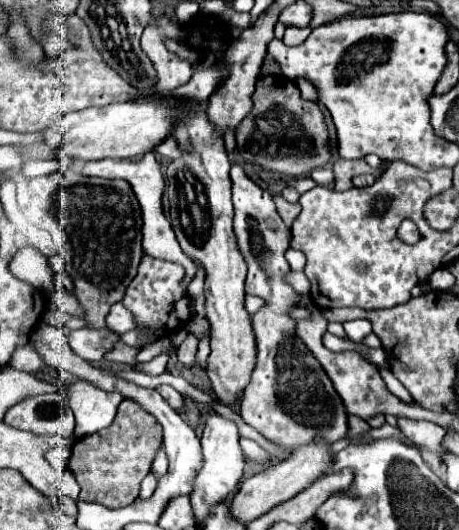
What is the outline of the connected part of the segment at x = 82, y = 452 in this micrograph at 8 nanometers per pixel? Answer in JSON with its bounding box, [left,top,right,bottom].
[69,399,161,509]

